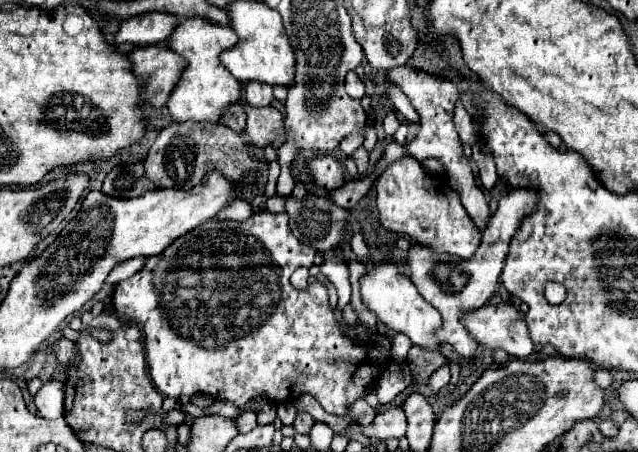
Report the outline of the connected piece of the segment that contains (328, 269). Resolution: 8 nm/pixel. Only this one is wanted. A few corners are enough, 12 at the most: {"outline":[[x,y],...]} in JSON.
{"outline":[[341,258],[325,260],[323,272],[339,296],[337,308],[349,304],[349,270]]}

